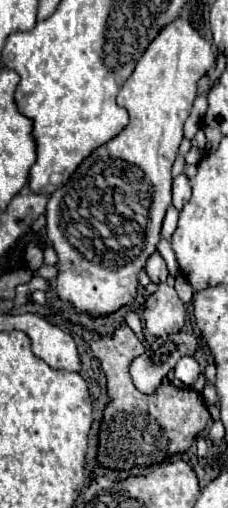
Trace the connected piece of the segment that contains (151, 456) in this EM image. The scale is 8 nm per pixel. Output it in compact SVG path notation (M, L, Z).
M61 311L55 315L45 315L45 319L51 323L63 323L67 329L81 335L107 375L107 395L111 401L103 409L103 421L99 427L99 443L97 443L99 467L113 471L129 471L133 467L157 465L175 453L189 451L193 439L211 421L205 401L201 393L185 387L179 389L169 381L161 383L157 395L139 393L135 385L131 385L131 375L127 373L127 369L131 365L131 357L143 353L145 347L139 341L139 337L129 329L127 323L121 323L113 331L113 335L99 335L97 331L87 331L83 325L67 321Z

